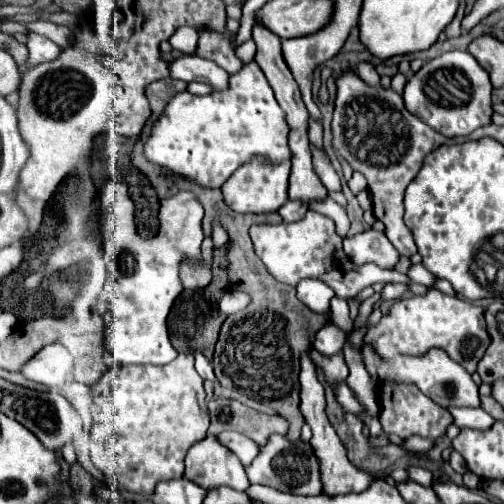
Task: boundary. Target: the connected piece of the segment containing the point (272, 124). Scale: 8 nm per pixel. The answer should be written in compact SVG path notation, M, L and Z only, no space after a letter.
M256 62L230 76L228 88L206 96L180 92L168 100L144 144L144 158L202 188L220 188L242 164L256 156L280 164L292 160L286 114Z

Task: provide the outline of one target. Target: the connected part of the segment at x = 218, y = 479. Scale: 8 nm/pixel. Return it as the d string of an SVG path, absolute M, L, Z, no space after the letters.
M206 436L186 454L186 478L196 482L204 490L218 486L230 486L234 490L246 490L250 486L244 466L216 436Z

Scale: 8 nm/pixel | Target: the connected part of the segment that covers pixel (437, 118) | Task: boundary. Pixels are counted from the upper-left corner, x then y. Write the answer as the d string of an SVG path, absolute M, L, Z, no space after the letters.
M450 50L426 62L404 86L404 104L408 112L416 114L420 106L428 108L426 124L444 136L468 136L480 126L490 124L492 84L488 72L468 52Z

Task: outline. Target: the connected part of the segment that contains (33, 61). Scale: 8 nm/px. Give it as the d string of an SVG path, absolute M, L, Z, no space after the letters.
M28 32L28 40L34 44L34 46L28 46L28 60L26 60L26 64L30 64L30 68L36 66L36 64L40 64L40 62L56 60L60 56L60 52L62 52L62 48L58 44L54 44L52 40L48 40L48 38L40 36L40 34Z

